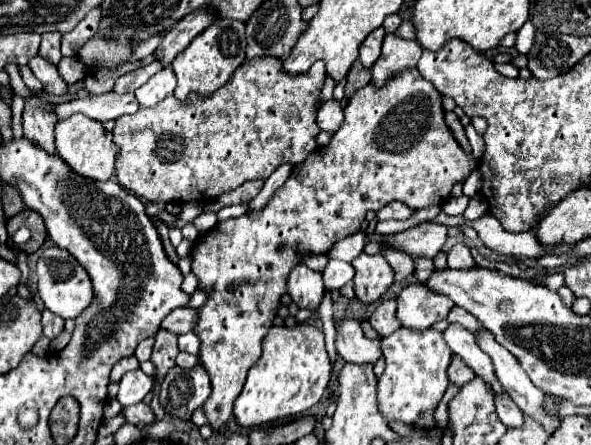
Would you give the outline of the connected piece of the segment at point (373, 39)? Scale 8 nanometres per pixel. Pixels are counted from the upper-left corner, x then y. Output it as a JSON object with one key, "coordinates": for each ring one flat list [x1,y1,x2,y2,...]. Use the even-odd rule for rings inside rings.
{"coordinates":[[377,28,377,30,373,30,373,32,365,38,365,42,361,44,361,48,359,48,359,60,363,62,365,68,371,68,373,62,379,58,383,38,385,38,385,30,383,30,383,28]]}

